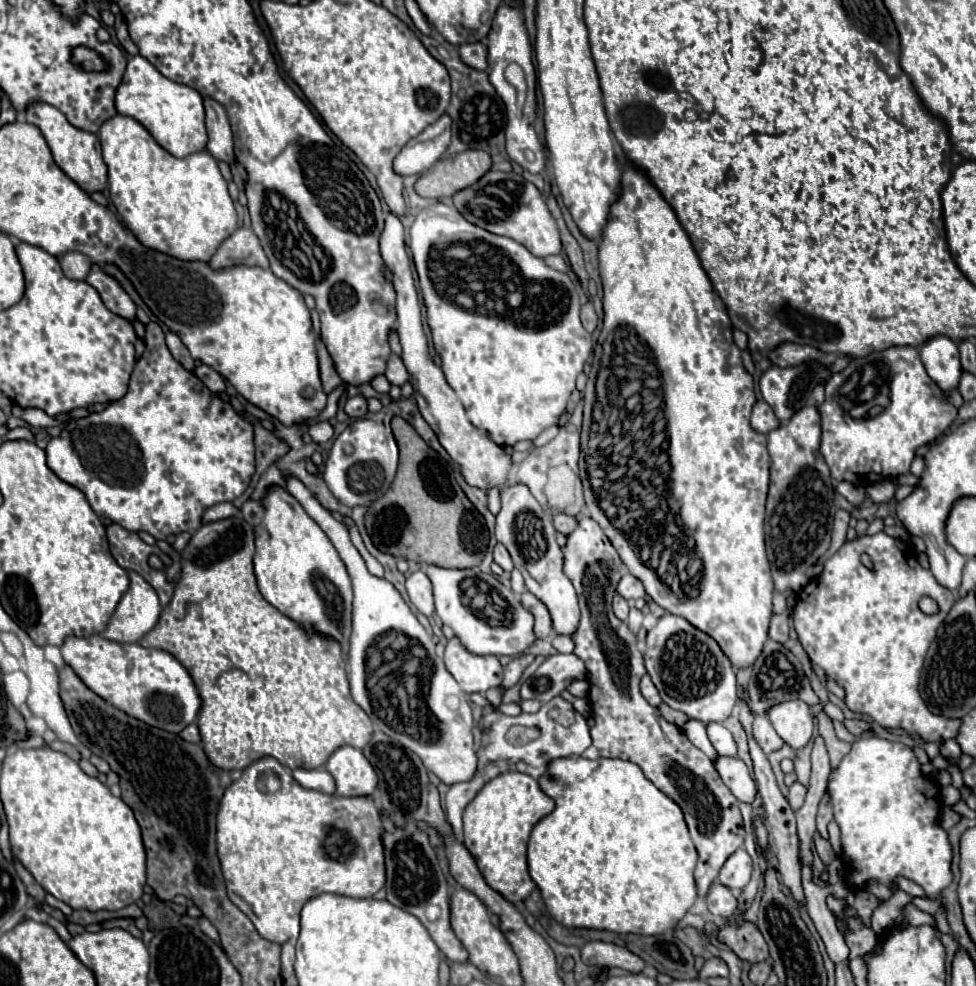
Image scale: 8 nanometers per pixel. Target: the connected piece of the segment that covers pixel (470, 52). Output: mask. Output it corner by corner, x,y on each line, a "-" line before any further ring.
473,42
473,44
463,44
459,48
461,60
475,68
475,70
487,70
487,46
481,42

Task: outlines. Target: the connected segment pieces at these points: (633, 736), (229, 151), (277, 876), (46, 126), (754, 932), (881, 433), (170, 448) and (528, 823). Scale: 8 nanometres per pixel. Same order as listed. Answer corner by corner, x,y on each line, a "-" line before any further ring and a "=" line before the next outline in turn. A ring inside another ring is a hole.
585,516
567,536
567,544
561,550
563,572
573,582
581,608
581,622
573,642
575,654
589,670
589,700
595,718
595,726
591,728
593,746
603,758
621,758
637,764
645,778
683,810
689,834
699,852
695,880
699,896
703,896
717,880
725,860
743,846
745,830
739,800
721,782
713,762
693,746
675,724
667,722
655,706
647,704
639,692
639,680
645,674
643,656
637,650
635,636
627,624
615,618
611,610
615,588
627,568
609,538
597,522
=
205,98
205,122
207,122
207,132
209,132
209,142
207,142
207,152
221,162
233,164
233,134
231,126
227,120
227,114
223,106
211,98
=
261,758
259,762
253,762
251,766
245,768
245,774
235,780
223,794
221,802
219,802
219,812
217,812
217,856
221,860
221,870
223,870
223,878
227,884
227,896
229,900
255,924
257,932
277,944
285,944
287,940
295,940
299,936
299,912
303,908
303,904
319,894
331,892
331,894
343,894
343,896
351,896
351,898
371,898
375,896
383,886
385,886
385,850
383,850
383,834
385,834
385,826
383,826
383,816
379,812
379,808
375,806
371,796
357,796
357,798
345,798
345,796
335,796
335,794
323,794
317,790
307,790
303,786
299,786
295,782
295,778
291,776
291,770
283,764
279,764
275,758
-
257,768
259,770
275,770
275,774
279,774
281,778
281,788
275,794
265,794
257,790
=
37,102
31,104
25,110
25,120
35,124
43,132
43,136
45,136
45,140
47,140
51,152
53,152
53,158
55,158
57,166
73,182
77,182
87,194
103,192
107,188
107,166
101,158
101,146
99,146
99,138
95,134
71,126
69,120
57,108
49,106
49,104
37,104
=
731,918
725,926
721,926
719,940
723,940
741,960
747,960
749,964
765,962
769,958
769,948
761,932
749,922
735,926
735,918
=
901,346
853,358
843,372
831,374
831,380
825,384
825,402
821,404
819,414
823,430
819,452
823,454
833,480
849,480
857,486
867,486
871,482
895,480
911,474
911,462
917,448
935,440
935,436
939,436
957,418
957,408
927,376
919,350
=
157,322
147,324
145,352
131,374
129,394
109,404
103,412
75,420
71,430
51,438
45,452
47,466
63,482
79,488
99,516
111,518
131,532
145,530
157,540
169,534
197,530
201,526
201,514
219,502
239,498
255,472
253,426
219,394
209,392
193,372
173,360
=
505,772
495,776
481,788
481,792
469,802
463,814
465,846
473,854
487,884
503,894
509,902
517,904
525,900
535,882
527,870
527,840
533,826
551,814
555,808
553,798
541,792
539,782
523,772

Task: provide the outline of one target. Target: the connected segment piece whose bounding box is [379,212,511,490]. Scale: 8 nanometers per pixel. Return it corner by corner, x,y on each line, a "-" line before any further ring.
387,212
385,228
379,236
379,246
381,246
381,256
383,256
385,264
393,272
393,286
395,286
395,292
397,292
397,332
399,332
401,346
403,346
403,356
401,358
403,358
407,370
409,370
409,382
413,386
413,396
417,400
417,406
419,406
423,418
429,422
429,426
437,434
441,446
461,466
461,472
463,472
465,480
471,486
487,490
491,486
507,484
511,458
503,452
501,446
491,442
485,432
479,432
467,420
465,410
463,410
461,402
455,398
453,388
447,384
443,370
437,368
433,364
431,356
429,356
427,338
425,338
423,326
421,326
419,300
417,300
417,292
415,292
415,284
413,284
413,276
411,276
409,256
407,256
407,250
405,250
405,230
403,230
403,224
401,224
399,216
395,216
393,212

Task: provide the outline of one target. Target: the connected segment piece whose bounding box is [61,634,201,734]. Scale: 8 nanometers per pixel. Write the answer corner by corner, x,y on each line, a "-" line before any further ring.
99,634
89,638
69,636
61,646
65,662
77,676
103,700
111,702
125,714
167,732
179,734
181,728
197,722
201,712
199,690
181,666
181,662
165,650
143,648
141,644
119,644

